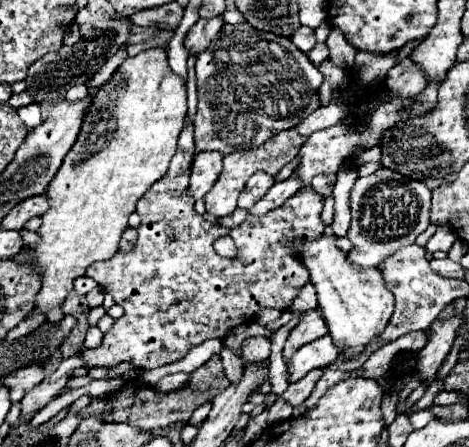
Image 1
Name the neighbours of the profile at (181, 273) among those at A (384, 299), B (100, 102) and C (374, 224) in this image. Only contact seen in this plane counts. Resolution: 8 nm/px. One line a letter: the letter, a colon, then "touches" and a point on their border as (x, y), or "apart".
A: touches (302, 263)
B: touches (154, 182)
C: apart

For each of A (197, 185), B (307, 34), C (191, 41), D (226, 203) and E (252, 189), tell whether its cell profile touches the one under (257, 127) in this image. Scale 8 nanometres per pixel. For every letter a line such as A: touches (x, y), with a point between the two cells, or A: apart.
A: touches (211, 150)
B: touches (297, 47)
C: touches (211, 41)
D: touches (262, 144)
E: apart

